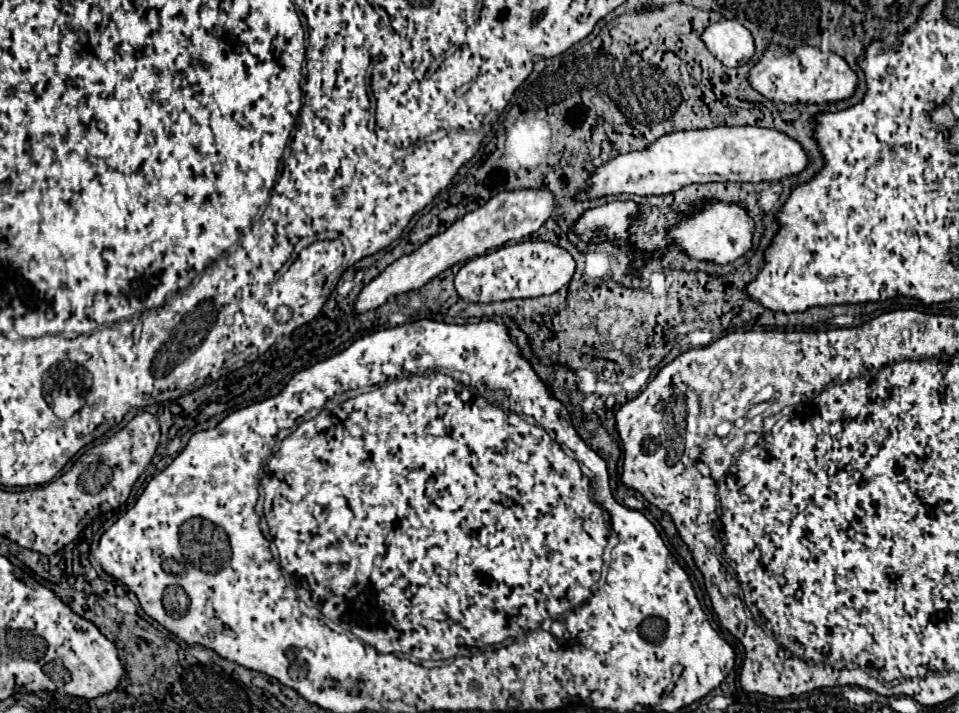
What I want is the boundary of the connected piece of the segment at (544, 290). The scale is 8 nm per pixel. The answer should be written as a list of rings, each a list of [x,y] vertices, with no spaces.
[[[520,241],[516,245],[504,245],[492,253],[480,255],[464,263],[454,279],[456,291],[464,301],[470,303],[492,303],[508,299],[528,299],[556,293],[560,287],[568,285],[574,275],[572,255],[546,241]]]

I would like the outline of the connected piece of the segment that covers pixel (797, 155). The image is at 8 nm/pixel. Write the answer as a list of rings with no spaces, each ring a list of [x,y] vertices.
[[[714,127],[692,133],[670,133],[648,149],[614,157],[592,173],[586,193],[576,199],[596,199],[602,195],[662,195],[690,183],[712,181],[778,181],[802,173],[810,163],[804,147],[790,135],[764,127]]]

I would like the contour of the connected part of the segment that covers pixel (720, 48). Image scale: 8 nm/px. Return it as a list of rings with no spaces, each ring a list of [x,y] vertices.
[[[722,19],[712,23],[702,37],[710,53],[726,67],[740,67],[754,55],[754,39],[738,21]]]

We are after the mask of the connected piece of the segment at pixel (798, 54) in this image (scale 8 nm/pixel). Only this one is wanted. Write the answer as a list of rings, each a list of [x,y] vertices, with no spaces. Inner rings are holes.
[[[770,45],[762,55],[760,63],[750,71],[750,85],[770,101],[780,103],[838,103],[850,99],[858,85],[858,75],[850,69],[850,65],[832,51],[822,51],[816,47],[800,47],[800,49],[780,49],[780,45]]]

